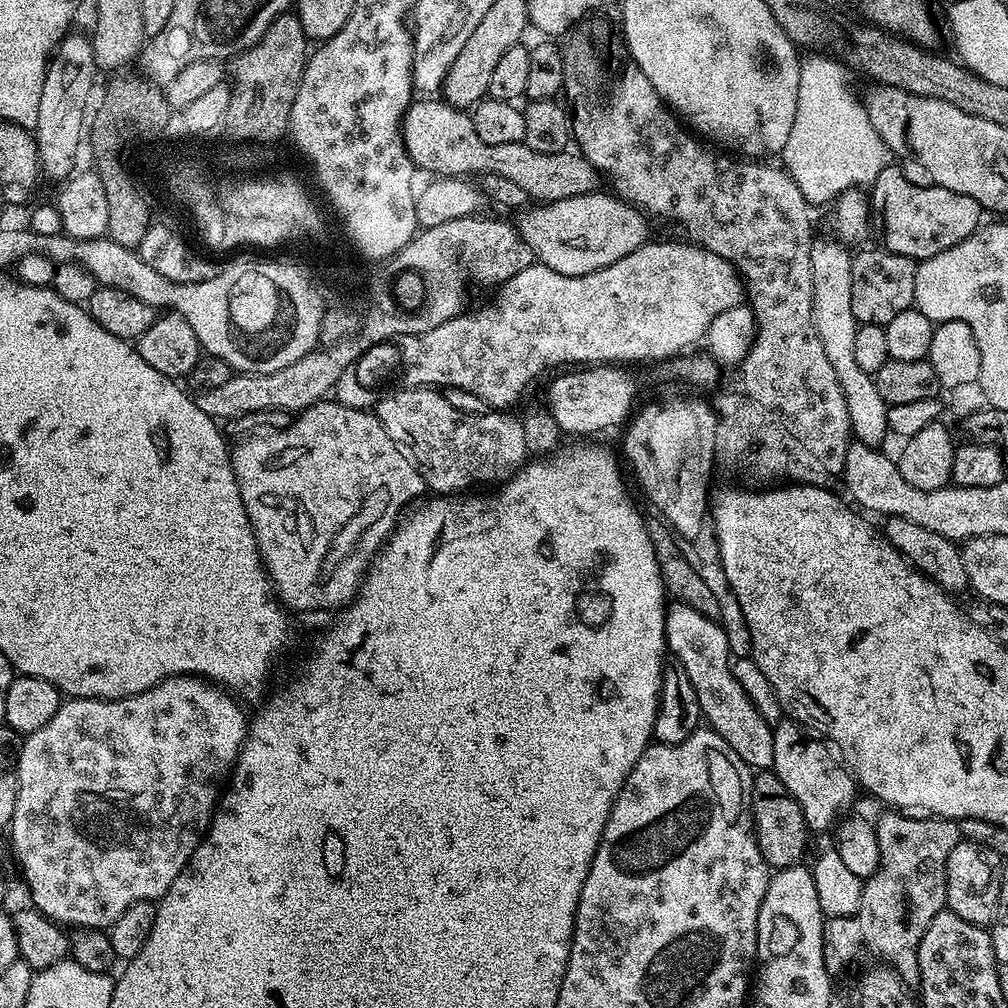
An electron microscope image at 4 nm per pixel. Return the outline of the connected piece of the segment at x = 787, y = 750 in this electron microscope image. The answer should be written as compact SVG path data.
M795 722L784 723L777 723L772 730L774 762L771 771L776 773L785 792L798 802L809 829L835 825L848 812L847 808L858 793L857 781L851 772L841 767L825 741L806 734L805 729Z

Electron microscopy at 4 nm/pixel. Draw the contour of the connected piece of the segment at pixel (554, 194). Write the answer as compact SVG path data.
M420 98L409 104L404 112L402 135L413 165L440 178L481 178L498 174L510 178L536 202L574 198L601 187L602 177L595 166L575 151L538 154L538 150L530 150L530 146L520 140L501 144L482 142L482 138L478 138L475 119L468 115L465 109L455 108L444 98Z

